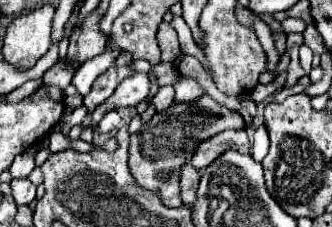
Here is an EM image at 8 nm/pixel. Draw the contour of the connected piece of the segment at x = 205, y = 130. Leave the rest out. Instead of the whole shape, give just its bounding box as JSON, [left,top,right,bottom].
[129,95,243,207]

